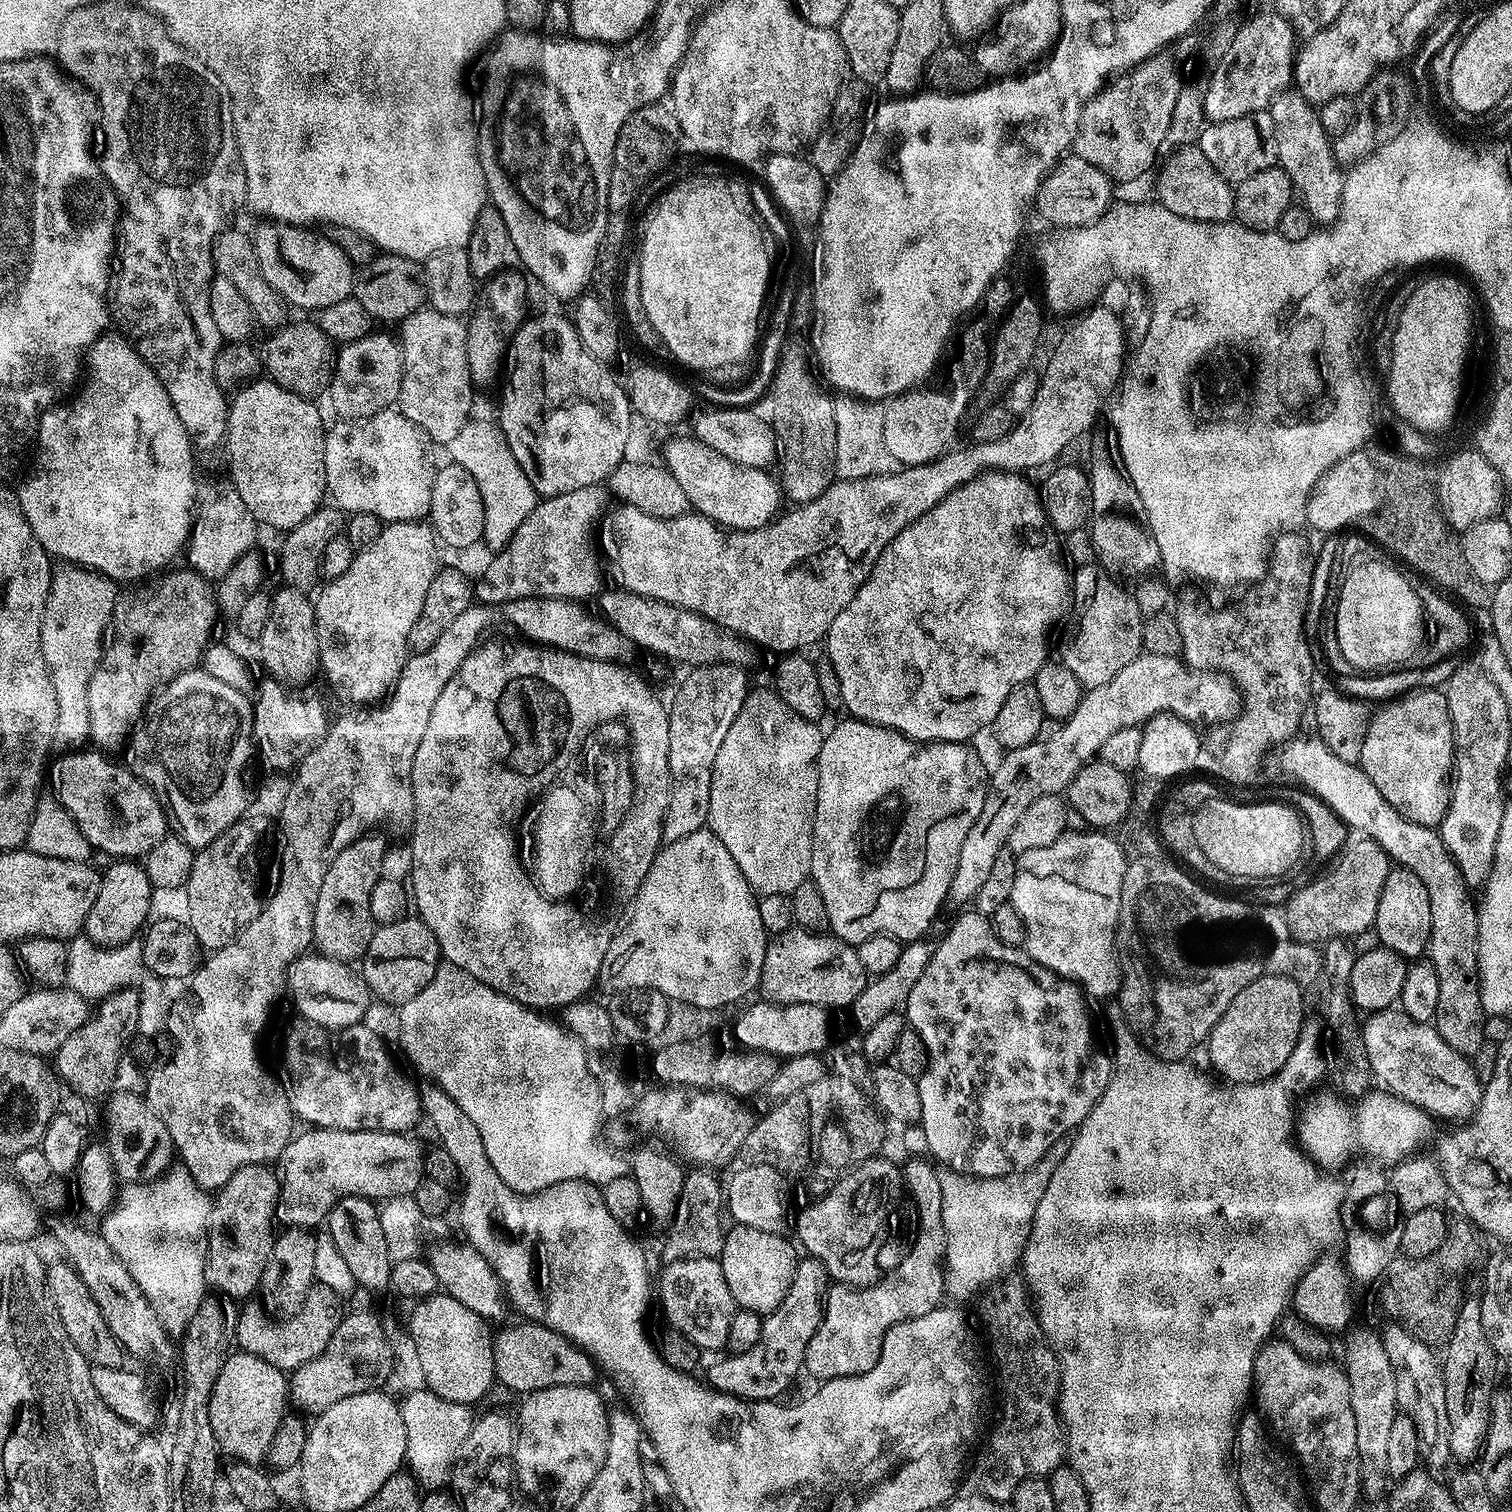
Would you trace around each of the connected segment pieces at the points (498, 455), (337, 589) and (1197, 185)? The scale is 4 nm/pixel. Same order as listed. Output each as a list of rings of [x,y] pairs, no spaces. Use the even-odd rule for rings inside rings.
[[[469,418],[450,438],[446,446],[447,459],[451,463],[462,466],[462,470],[470,473],[478,491],[482,494],[482,506],[486,506],[486,526],[484,527],[483,547],[489,548],[489,553],[501,552],[510,542],[510,538],[526,522],[538,503],[534,486],[530,486],[530,478],[526,478],[522,466],[518,466],[518,458],[510,451],[510,442],[502,434],[499,423],[488,420]]]
[[[419,520],[385,523],[382,534],[378,534],[376,541],[357,551],[346,574],[338,574],[338,578],[328,580],[325,588],[321,587],[315,593],[319,671],[342,699],[349,700],[349,705],[375,705],[383,701],[398,682],[404,663],[410,655],[410,629],[414,627],[414,622],[418,622],[418,614],[422,614],[426,590],[430,590],[430,582],[438,570],[436,548],[438,549],[438,541],[431,523]]]
[[[1186,144],[1175,149],[1176,152],[1164,165],[1159,165],[1156,176],[1155,199],[1170,214],[1178,214],[1178,218],[1190,218],[1194,222],[1227,221],[1234,212],[1234,188],[1229,180],[1222,178],[1214,166],[1206,159],[1206,154],[1196,144]]]

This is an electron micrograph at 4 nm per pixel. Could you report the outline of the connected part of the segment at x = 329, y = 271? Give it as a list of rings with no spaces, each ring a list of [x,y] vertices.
[[[264,222],[257,232],[254,232],[258,266],[262,266],[262,274],[266,282],[274,286],[274,290],[284,299],[284,303],[293,309],[305,308],[308,314],[316,312],[319,308],[334,306],[334,302],[342,302],[353,295],[356,282],[356,272],[330,242],[327,235],[318,233],[308,226],[282,224],[279,222]]]

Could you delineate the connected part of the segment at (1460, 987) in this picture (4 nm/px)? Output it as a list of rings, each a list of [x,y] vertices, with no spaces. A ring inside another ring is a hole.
[[[1293,738],[1283,745],[1279,753],[1280,764],[1293,776],[1295,783],[1305,792],[1313,792],[1353,833],[1373,840],[1391,860],[1393,865],[1418,874],[1426,894],[1430,898],[1430,938],[1426,949],[1438,974],[1438,1010],[1434,1027],[1458,1054],[1469,1058],[1481,1049],[1485,1042],[1484,1022],[1486,1015],[1480,997],[1480,976],[1476,960],[1478,942],[1477,901],[1473,889],[1469,888],[1462,870],[1446,850],[1439,831],[1435,828],[1418,826],[1410,822],[1386,798],[1360,768],[1359,763],[1342,762],[1318,738]],[[1473,896],[1473,898],[1472,898]]]

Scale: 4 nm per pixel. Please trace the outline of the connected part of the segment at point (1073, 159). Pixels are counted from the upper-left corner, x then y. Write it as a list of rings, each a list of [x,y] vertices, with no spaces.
[[[1075,154],[1061,157],[1044,175],[1034,195],[1034,210],[1056,228],[1076,228],[1092,224],[1111,207],[1113,198],[1111,180],[1096,166]]]

